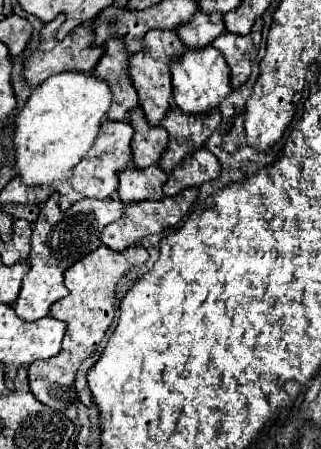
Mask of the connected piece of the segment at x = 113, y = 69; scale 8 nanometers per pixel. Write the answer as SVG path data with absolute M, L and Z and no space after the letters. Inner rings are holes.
M109 38L105 42L105 54L99 58L93 76L105 80L113 94L113 104L107 112L107 120L125 120L125 114L139 106L137 92L133 88L131 78L127 76L127 64L129 54L125 50L125 44L119 38Z

